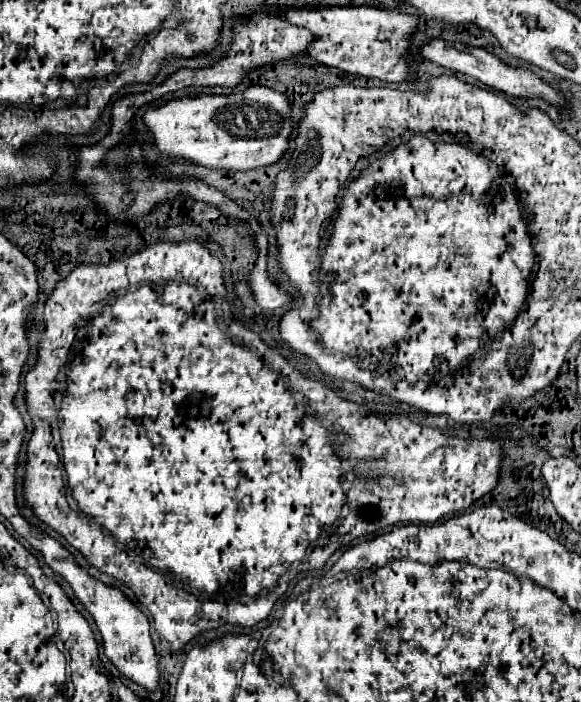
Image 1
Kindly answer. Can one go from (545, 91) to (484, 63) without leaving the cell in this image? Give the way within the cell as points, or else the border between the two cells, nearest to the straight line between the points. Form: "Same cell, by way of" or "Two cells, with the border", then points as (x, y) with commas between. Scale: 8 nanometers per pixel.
Same cell, by way of (515, 76)

